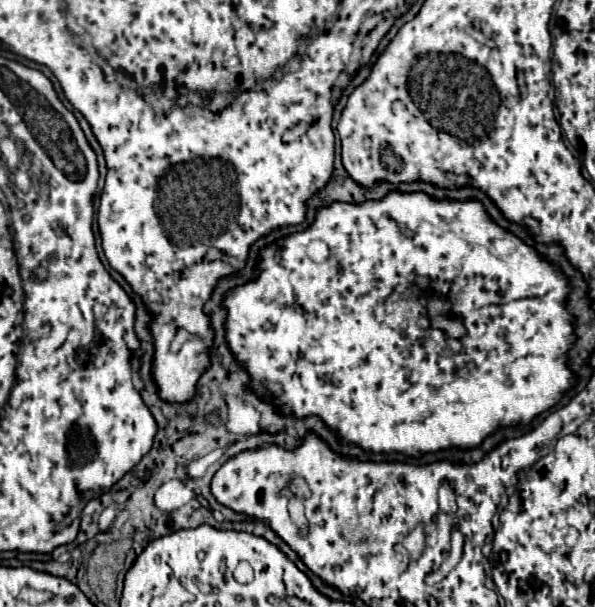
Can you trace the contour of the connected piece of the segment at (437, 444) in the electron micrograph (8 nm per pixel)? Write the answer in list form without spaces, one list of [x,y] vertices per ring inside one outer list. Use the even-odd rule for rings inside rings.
[[[390,192],[382,200],[366,202],[362,206],[334,202],[328,208],[318,208],[316,220],[306,232],[296,232],[290,238],[284,238],[280,244],[262,250],[260,270],[262,274],[258,280],[230,290],[224,300],[224,306],[228,310],[226,340],[232,352],[236,354],[236,358],[248,370],[252,378],[252,388],[258,392],[258,396],[272,402],[276,410],[284,414],[290,412],[300,418],[312,416],[312,414],[320,416],[346,442],[356,444],[364,450],[402,452],[408,456],[420,456],[424,452],[436,452],[450,446],[472,448],[472,446],[478,446],[498,426],[514,426],[516,422],[530,422],[534,416],[554,406],[562,398],[564,390],[568,390],[574,382],[572,372],[568,372],[566,368],[566,354],[576,340],[572,316],[568,314],[564,306],[568,280],[562,276],[562,272],[556,266],[542,260],[534,248],[526,246],[522,240],[518,240],[510,232],[496,226],[490,220],[490,216],[484,212],[482,204],[476,200],[436,202],[436,200],[430,200],[422,192],[414,192],[414,194]],[[312,240],[322,240],[328,244],[330,256],[326,262],[316,264],[308,258],[306,248],[308,248],[308,242]],[[429,288],[446,298],[439,300],[431,298]]]

